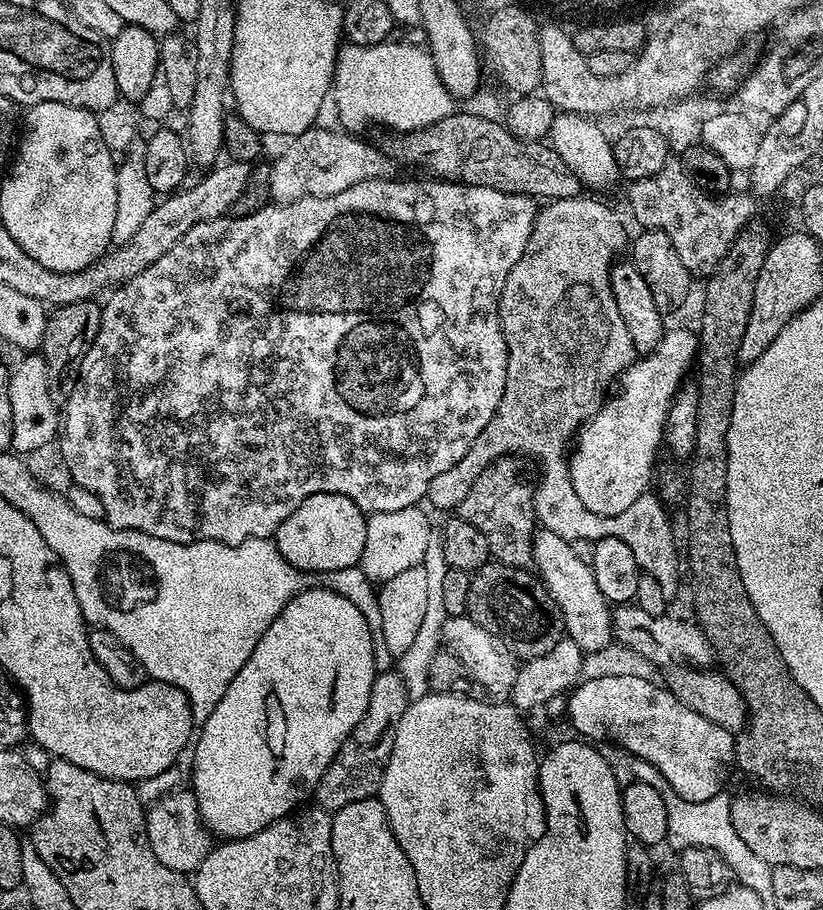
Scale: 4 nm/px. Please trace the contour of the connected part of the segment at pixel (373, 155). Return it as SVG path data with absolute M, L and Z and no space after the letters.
M313 126L302 134L291 137L284 148L284 153L272 164L268 172L268 192L271 199L278 204L293 204L307 196L326 198L330 194L342 194L342 190L350 190L350 186L358 186L358 182L367 180L387 180L393 175L394 161L387 151L379 152L372 144L359 140L356 134L344 130L331 132L328 128Z

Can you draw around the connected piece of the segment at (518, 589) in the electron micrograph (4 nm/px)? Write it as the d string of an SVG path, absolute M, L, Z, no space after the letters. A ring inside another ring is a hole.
M489 562L473 571L471 578L467 616L474 622L478 622L478 626L482 626L482 630L490 630L490 634L497 636L510 651L516 653L517 657L541 656L550 651L559 640L565 639L564 619L554 598L528 568L515 568L509 564Z

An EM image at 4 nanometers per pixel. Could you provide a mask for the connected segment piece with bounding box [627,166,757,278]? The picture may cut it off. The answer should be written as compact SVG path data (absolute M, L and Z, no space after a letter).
M680 166L663 168L658 170L658 174L654 174L650 178L631 181L627 187L628 204L632 207L633 218L641 224L639 227L644 230L653 228L659 232L664 232L666 238L670 238L670 242L674 242L674 250L678 250L678 254L682 258L682 266L686 266L686 270L696 278L707 277L716 271L716 267L723 262L728 251L732 248L732 244L736 241L736 235L746 225L752 223L757 215L755 204L757 201L751 195L748 195L749 197L736 196L732 200L732 208L723 208L716 201L719 199L715 195L705 192Z

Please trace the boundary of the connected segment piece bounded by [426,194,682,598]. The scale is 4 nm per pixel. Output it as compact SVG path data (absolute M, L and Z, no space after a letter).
M587 194L545 203L537 211L526 250L510 270L506 286L502 286L500 325L508 347L506 390L502 394L502 402L498 402L494 418L490 418L486 430L482 430L482 434L474 438L470 450L466 450L463 458L450 466L446 474L438 474L438 478L430 482L426 500L436 508L459 509L462 498L470 494L470 486L476 481L478 474L482 474L482 470L486 470L501 456L537 456L544 463L544 484L552 488L552 493L544 500L548 509L545 512L543 509L542 512L543 527L569 542L578 538L593 542L607 536L623 538L626 546L634 550L634 558L641 573L658 578L662 594L672 598L680 584L680 572L682 576L682 556L681 553L680 556L676 553L676 536L672 533L672 520L664 509L665 501L659 495L645 494L638 498L638 502L634 502L634 506L630 506L630 510L622 510L622 514L617 516L594 514L586 510L576 497L568 473L566 448L564 452L564 443L568 439L569 443L574 434L579 433L586 418L600 411L609 391L607 388L617 383L618 377L638 356L630 338L630 330L626 330L622 314L618 314L618 302L612 297L612 265L617 263L619 256L616 255L623 248L625 251L629 244L630 235L624 229L623 222L612 213L611 206Z

